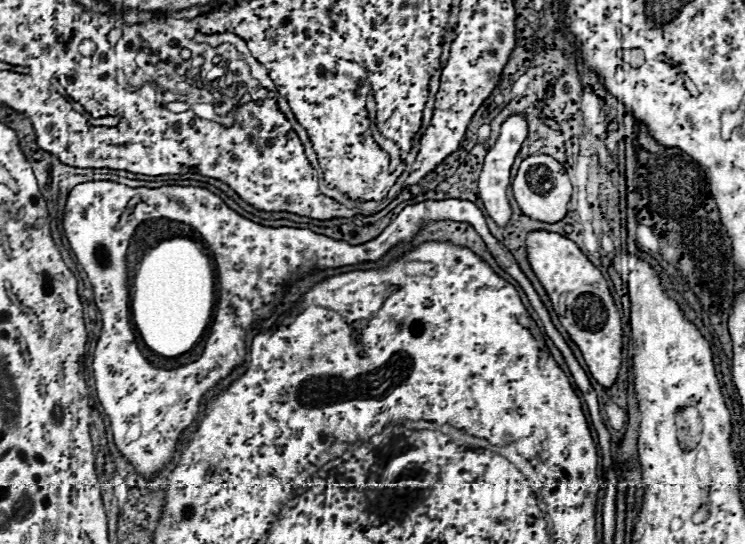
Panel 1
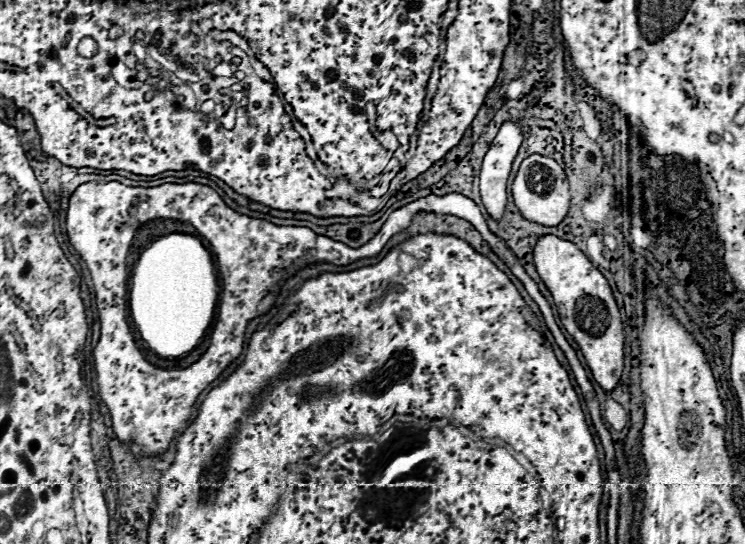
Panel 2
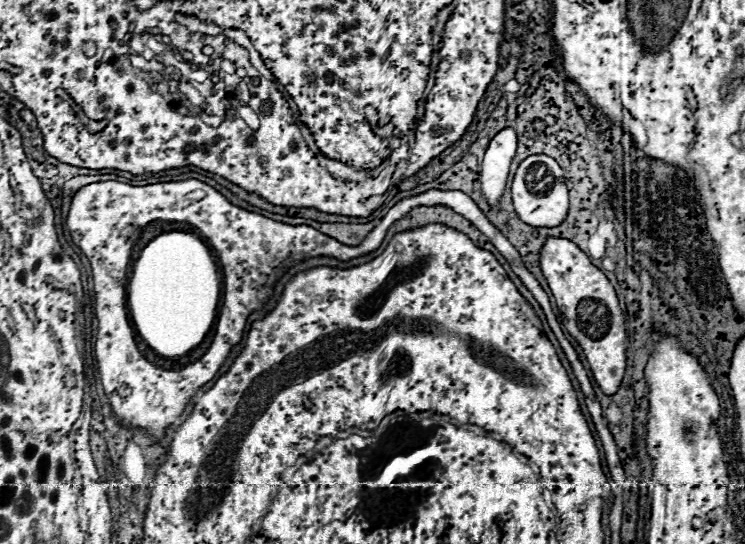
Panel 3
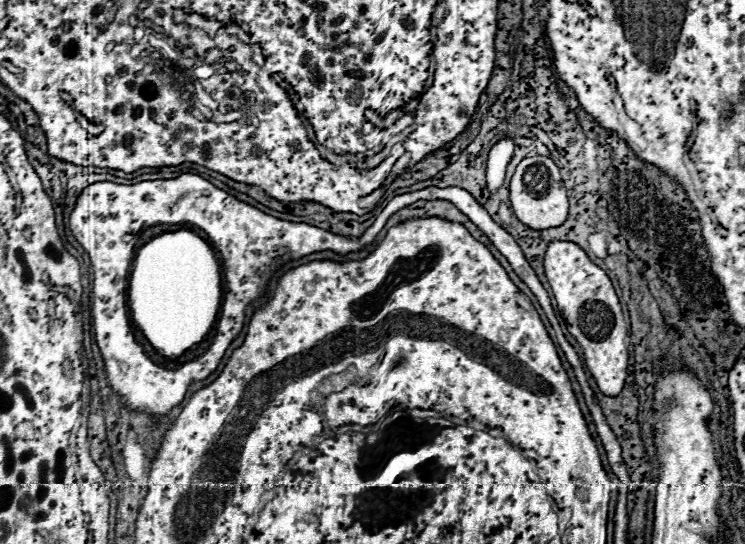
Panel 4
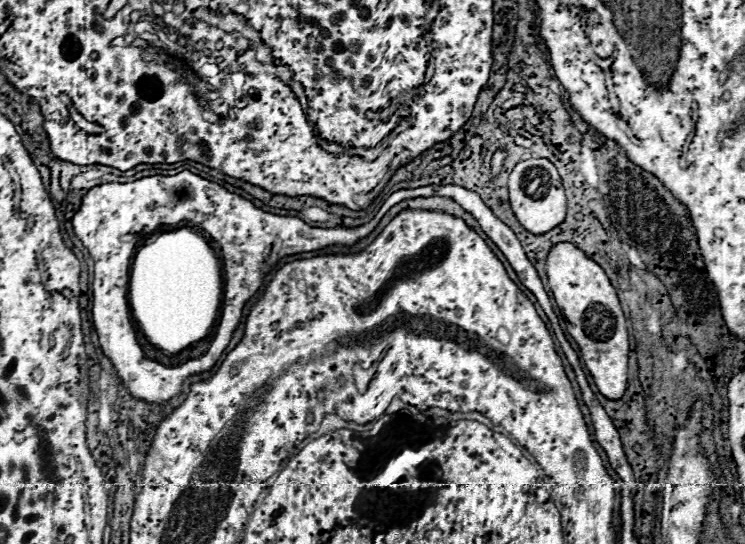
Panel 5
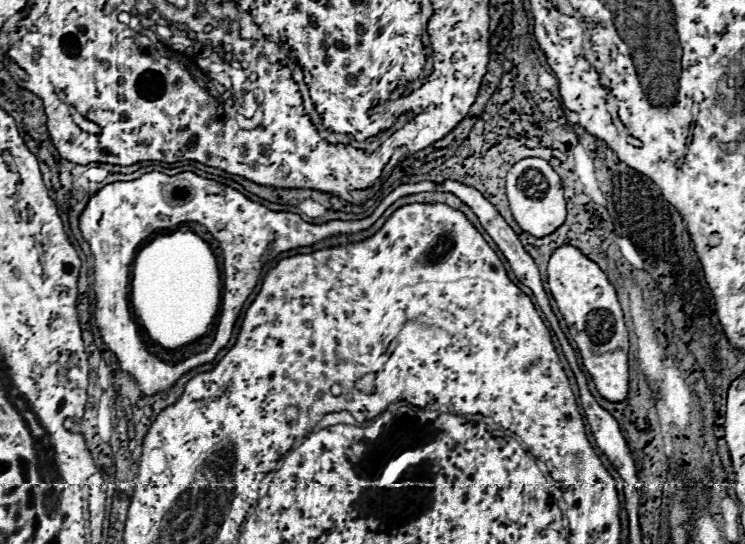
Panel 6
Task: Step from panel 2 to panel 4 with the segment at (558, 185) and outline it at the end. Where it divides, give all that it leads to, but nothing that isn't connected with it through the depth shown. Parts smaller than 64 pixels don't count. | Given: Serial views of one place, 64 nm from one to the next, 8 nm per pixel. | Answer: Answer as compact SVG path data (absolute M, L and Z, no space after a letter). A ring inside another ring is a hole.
M546 156L524 158L516 166L516 172L510 180L510 202L518 220L522 224L528 224L528 228L548 230L564 224L568 216L568 196L566 196L566 188L562 184L558 166Z

